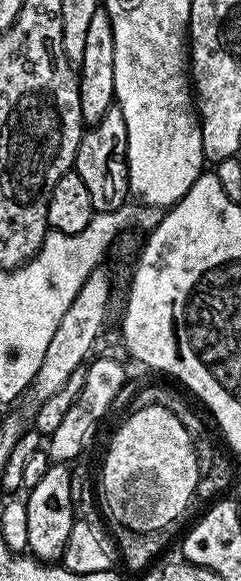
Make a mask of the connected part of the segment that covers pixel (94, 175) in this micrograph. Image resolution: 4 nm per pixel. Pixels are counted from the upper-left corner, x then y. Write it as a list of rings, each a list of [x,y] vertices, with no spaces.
[[[114,102],[98,123],[91,125],[81,136],[74,170],[82,178],[96,212],[113,212],[129,203],[128,131],[119,104]]]

